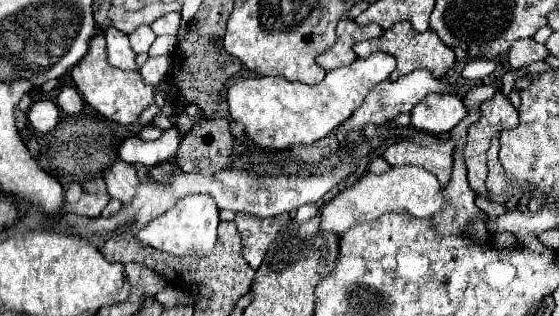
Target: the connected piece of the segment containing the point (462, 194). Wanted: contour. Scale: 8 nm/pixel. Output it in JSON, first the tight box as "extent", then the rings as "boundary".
{"extent":[435,107,483,235],"boundary":[[[479,107],[469,109],[467,117],[451,131],[451,141],[455,147],[453,175],[451,175],[451,183],[443,189],[445,207],[435,217],[439,231],[443,231],[447,235],[449,233],[463,233],[463,231],[467,231],[471,221],[483,219],[483,213],[475,205],[475,193],[471,191],[471,187],[467,183],[467,169],[465,169],[465,159],[463,159],[467,131],[475,123],[475,119],[479,119],[479,115],[481,115]]]}

